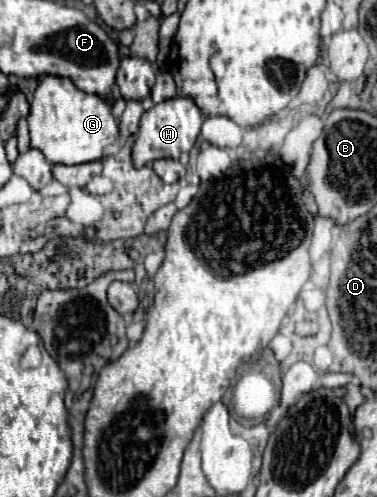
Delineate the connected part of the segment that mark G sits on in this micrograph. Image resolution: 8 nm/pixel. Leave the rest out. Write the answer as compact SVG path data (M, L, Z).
M45 75L39 79L27 123L31 133L31 147L39 149L53 165L79 165L97 161L101 159L103 149L115 143L119 137L119 125L107 101L97 95L83 93L73 85L71 79L55 75Z

